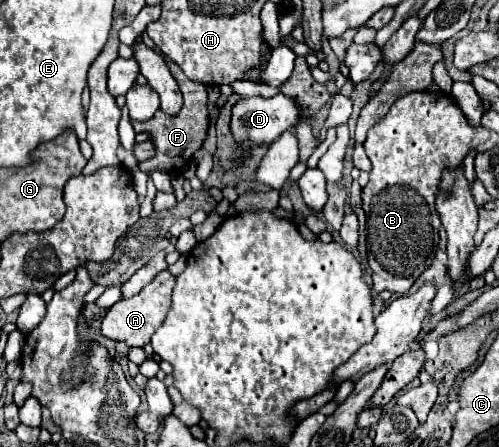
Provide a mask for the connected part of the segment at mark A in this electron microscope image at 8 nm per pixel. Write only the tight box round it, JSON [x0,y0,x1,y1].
[102,270,176,346]

